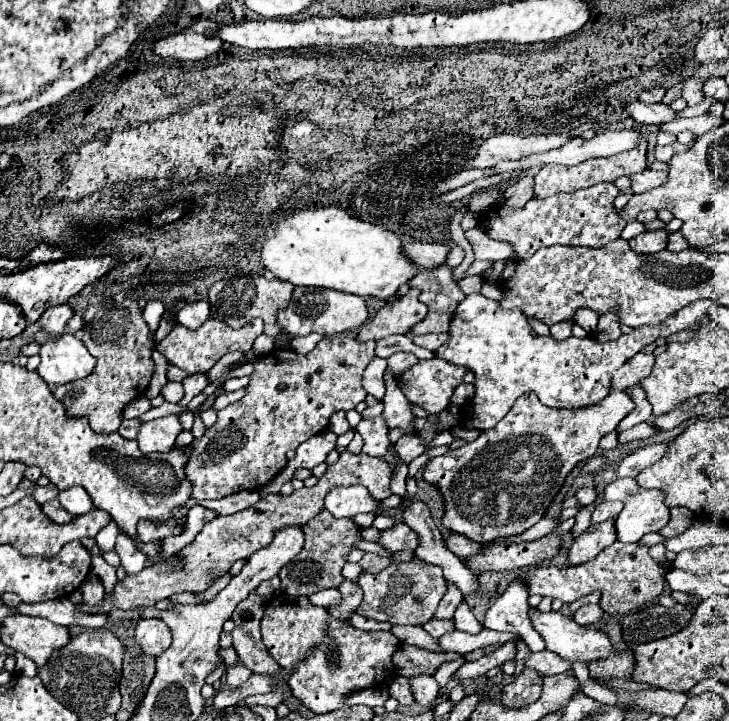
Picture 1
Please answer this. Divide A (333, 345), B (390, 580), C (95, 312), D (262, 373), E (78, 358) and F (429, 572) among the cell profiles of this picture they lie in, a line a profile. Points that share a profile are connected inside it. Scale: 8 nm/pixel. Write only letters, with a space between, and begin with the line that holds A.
A D
B F
C
E

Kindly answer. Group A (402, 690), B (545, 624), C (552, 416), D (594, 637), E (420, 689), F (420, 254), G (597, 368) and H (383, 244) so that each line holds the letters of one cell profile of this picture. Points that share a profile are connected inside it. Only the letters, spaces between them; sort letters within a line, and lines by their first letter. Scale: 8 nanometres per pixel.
A
B D
C
E
F
G
H

